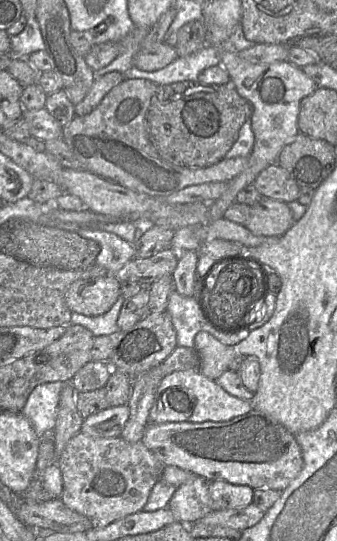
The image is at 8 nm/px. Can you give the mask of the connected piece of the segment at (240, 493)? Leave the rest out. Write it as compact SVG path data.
M222 480L209 481L209 493L213 510L241 508L253 503L254 490L247 485Z

